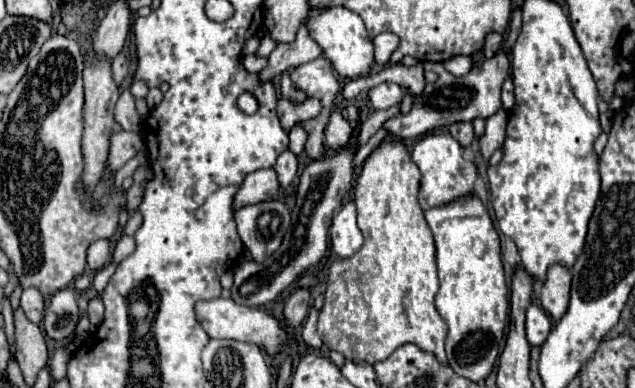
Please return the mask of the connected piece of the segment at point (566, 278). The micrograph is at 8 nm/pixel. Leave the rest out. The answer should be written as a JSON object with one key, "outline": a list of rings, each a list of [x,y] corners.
{"outline":[[[555,264],[547,272],[547,280],[541,292],[543,310],[553,318],[559,320],[569,306],[569,290],[571,290],[571,274],[565,266]]]}

